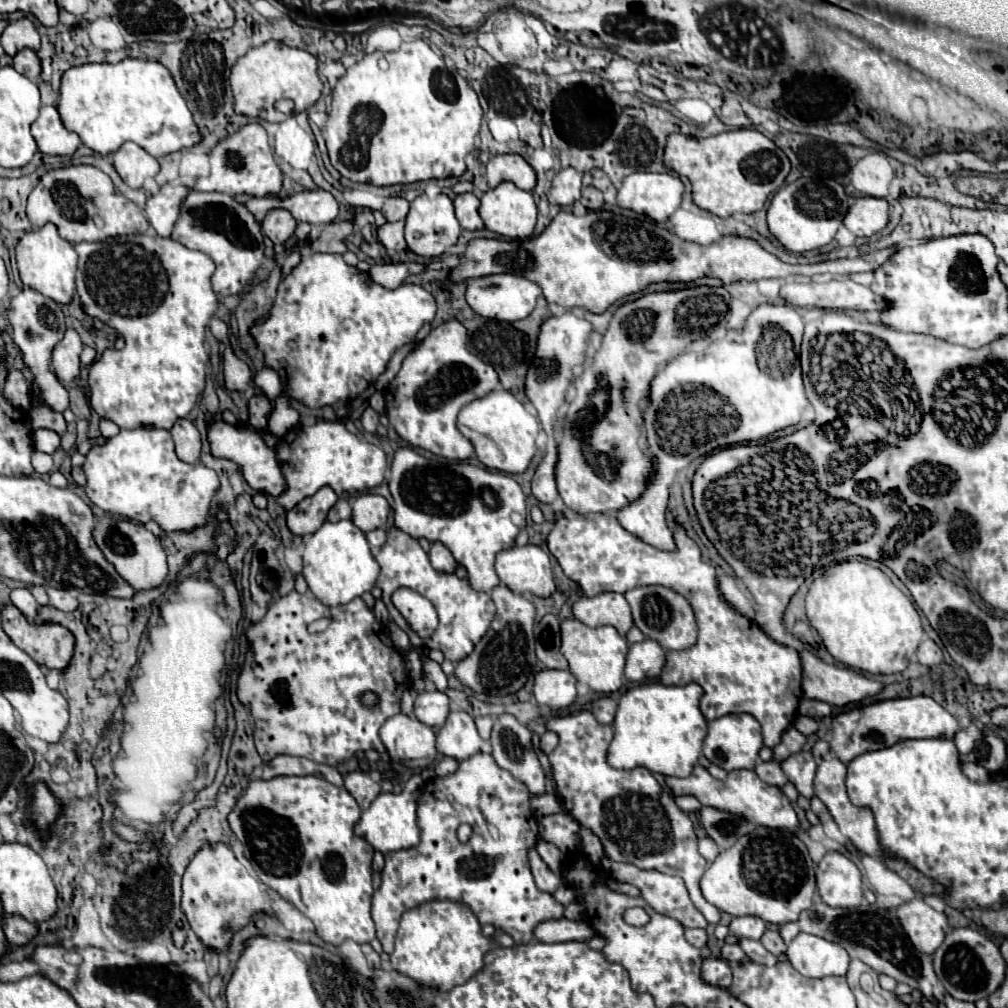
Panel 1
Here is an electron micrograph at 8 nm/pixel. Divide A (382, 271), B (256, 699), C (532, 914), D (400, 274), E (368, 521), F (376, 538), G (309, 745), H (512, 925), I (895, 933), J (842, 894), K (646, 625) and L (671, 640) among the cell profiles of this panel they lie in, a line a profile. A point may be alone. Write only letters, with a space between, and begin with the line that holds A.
A D
B G
C H
E
F
I
J
K L

